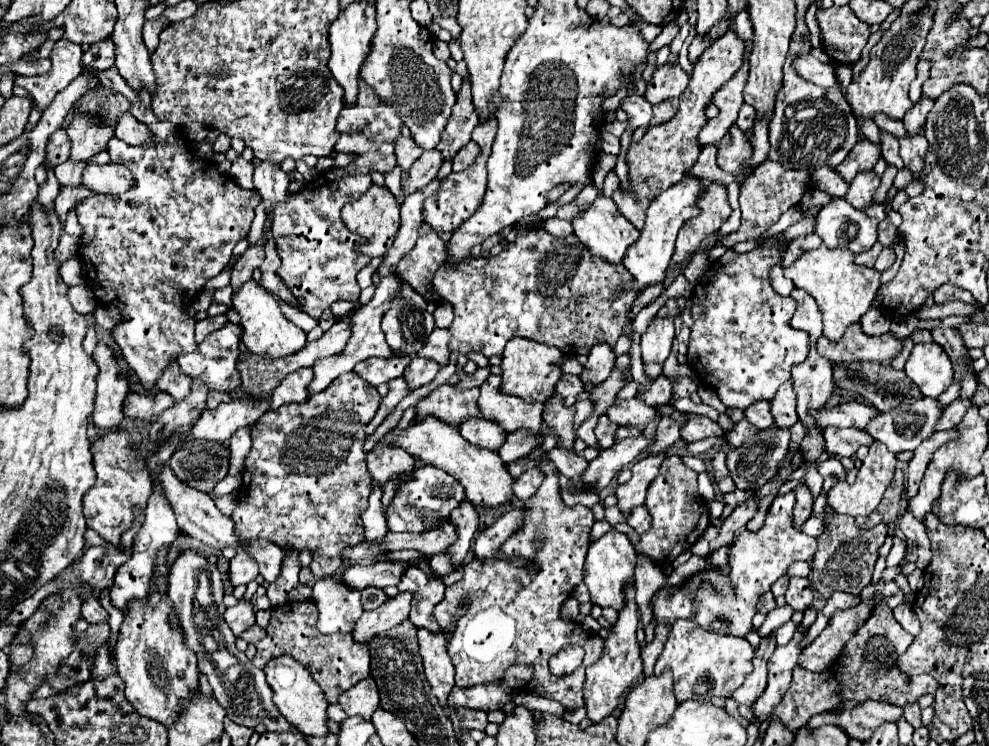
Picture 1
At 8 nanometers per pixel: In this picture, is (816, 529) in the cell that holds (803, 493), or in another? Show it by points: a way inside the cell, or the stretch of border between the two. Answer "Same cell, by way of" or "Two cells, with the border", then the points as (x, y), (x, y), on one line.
Two cells, with the border (800, 529), (801, 525), (804, 524), (804, 522), (808, 520), (808, 518), (810, 518), (810, 516), (812, 515)

